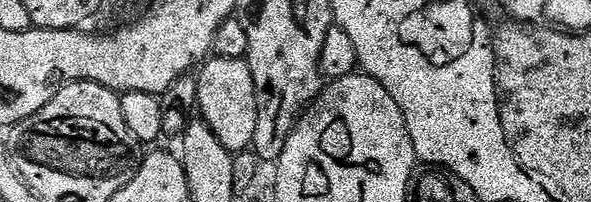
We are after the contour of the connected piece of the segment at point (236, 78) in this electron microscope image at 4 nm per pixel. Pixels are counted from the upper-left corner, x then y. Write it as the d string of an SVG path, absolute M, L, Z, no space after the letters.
M207 58L201 64L196 80L196 111L202 114L199 115L201 122L206 123L212 133L216 133L216 141L220 141L227 151L239 153L245 147L247 150L253 144L256 133L256 89L246 60Z

